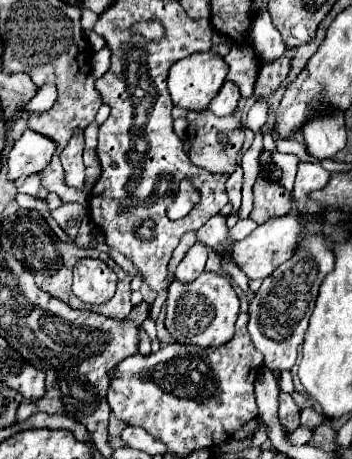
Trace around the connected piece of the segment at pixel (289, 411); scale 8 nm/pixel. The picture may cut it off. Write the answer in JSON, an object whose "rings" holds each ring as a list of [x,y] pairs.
{"rings":[[[282,393],[282,395],[280,395],[280,411],[278,411],[278,419],[280,419],[282,427],[284,427],[288,433],[292,433],[292,431],[300,425],[298,417],[300,417],[300,409],[298,409],[296,403],[292,401],[292,395]]]}

